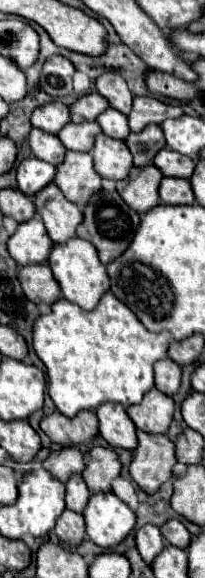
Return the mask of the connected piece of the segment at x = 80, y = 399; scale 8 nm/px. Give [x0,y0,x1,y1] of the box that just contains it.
[32,291,172,417]

